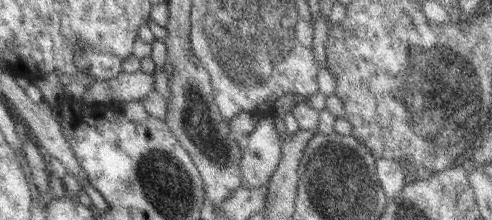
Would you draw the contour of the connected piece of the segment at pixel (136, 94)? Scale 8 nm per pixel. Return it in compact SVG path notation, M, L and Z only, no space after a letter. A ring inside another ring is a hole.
M122 71L114 78L107 79L112 103L123 105L131 100L141 100L155 90L155 78L142 71Z

